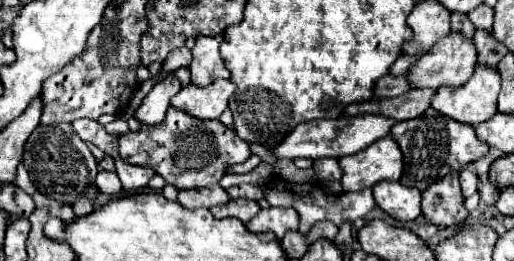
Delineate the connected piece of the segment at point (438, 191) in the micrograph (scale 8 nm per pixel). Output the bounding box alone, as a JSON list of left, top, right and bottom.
[422,173,470,227]

